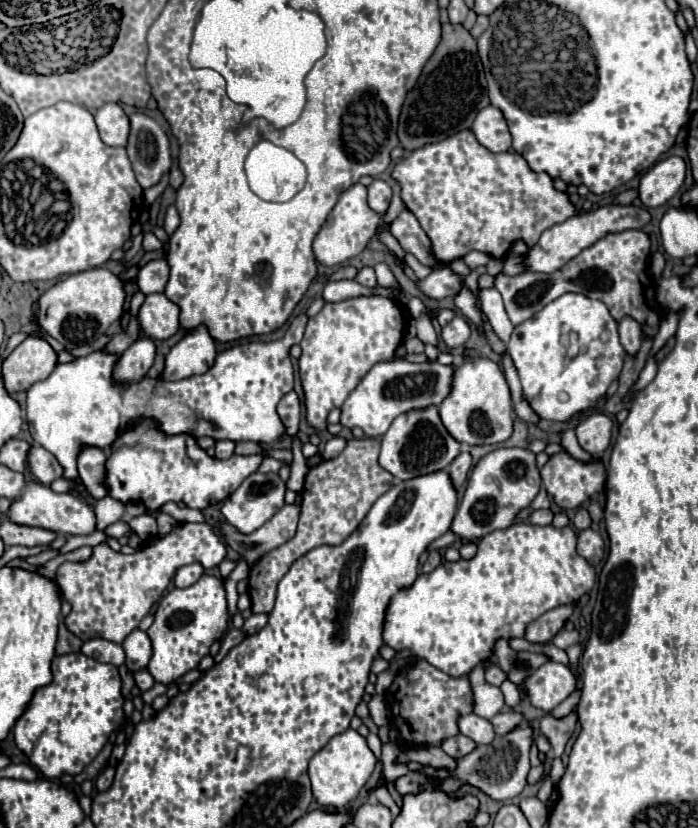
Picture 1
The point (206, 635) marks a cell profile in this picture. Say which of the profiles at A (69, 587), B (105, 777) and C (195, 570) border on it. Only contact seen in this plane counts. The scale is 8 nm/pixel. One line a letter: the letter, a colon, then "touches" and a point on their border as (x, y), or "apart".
A: touches (151, 647)
B: apart
C: touches (193, 584)

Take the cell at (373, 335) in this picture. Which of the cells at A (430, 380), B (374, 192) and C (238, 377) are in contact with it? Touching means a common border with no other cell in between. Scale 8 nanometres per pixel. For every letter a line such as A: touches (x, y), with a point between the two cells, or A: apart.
A: touches (361, 378)
B: apart
C: touches (304, 331)

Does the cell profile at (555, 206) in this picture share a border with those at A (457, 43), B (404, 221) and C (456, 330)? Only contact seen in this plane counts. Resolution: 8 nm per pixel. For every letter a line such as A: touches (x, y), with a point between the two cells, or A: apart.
A: touches (437, 141)
B: touches (425, 233)
C: apart

